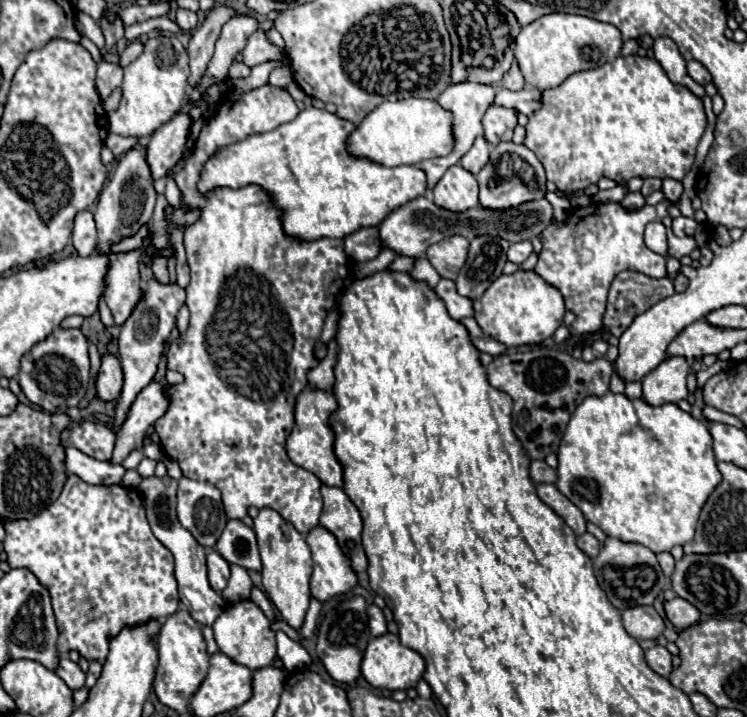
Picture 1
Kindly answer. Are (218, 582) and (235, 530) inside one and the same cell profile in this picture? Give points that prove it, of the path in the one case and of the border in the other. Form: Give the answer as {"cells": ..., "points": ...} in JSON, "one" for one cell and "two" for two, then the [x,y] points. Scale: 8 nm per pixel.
{"cells":"two","points":[[214,549],[231,564]]}

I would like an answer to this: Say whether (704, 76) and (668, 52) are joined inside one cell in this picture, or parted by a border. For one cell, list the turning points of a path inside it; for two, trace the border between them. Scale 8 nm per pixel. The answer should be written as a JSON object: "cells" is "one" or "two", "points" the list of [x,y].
{"cells":"two","points":[[687,62],[688,75],[691,75],[692,79],[694,79],[696,83],[699,83],[700,85],[704,86]]}

